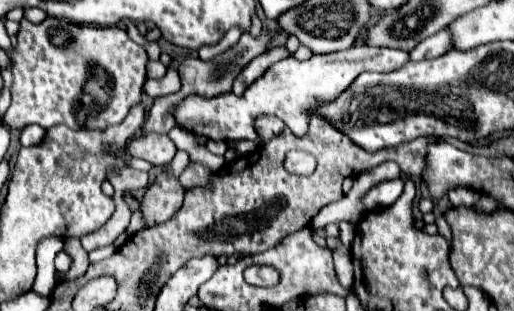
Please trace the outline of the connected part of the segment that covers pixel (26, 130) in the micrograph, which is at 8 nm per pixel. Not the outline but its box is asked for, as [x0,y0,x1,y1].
[20,124,44,146]

